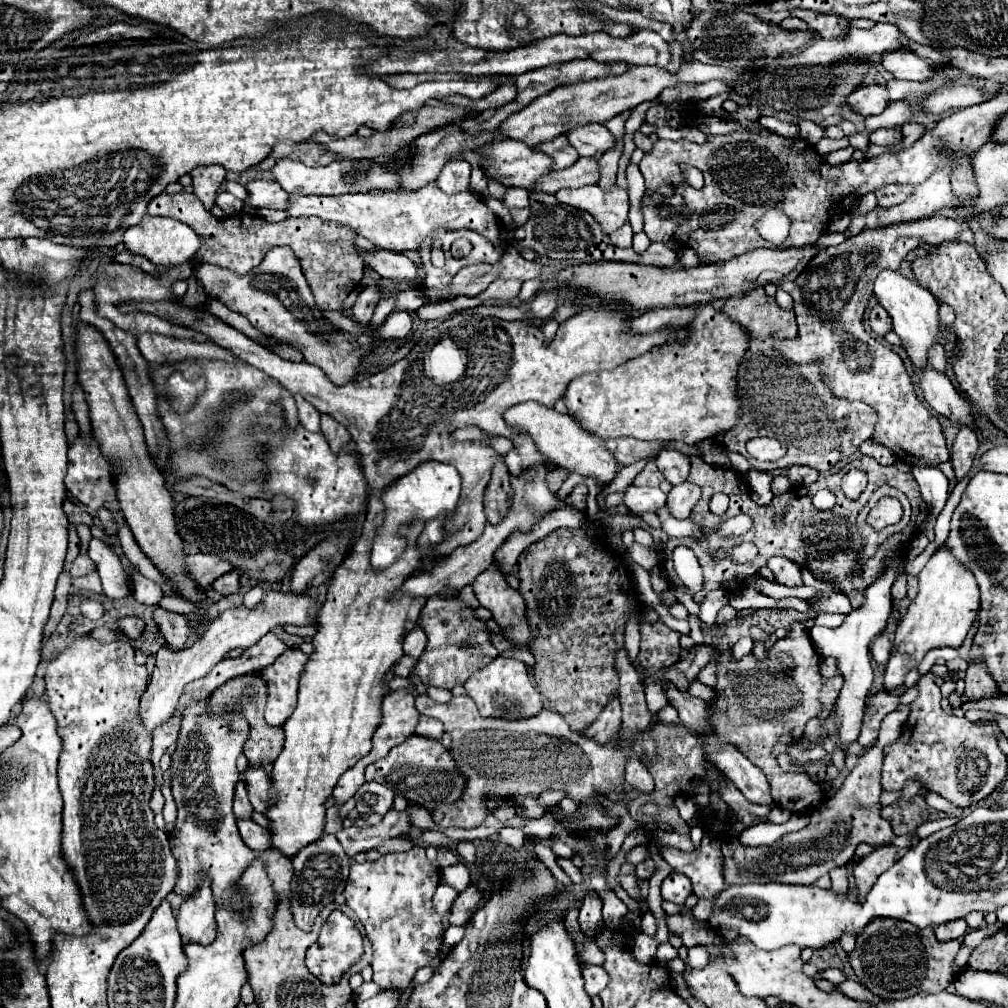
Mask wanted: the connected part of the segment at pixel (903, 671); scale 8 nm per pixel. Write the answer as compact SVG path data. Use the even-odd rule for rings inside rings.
M945 545L927 561L927 565L917 575L919 591L909 599L909 607L895 629L893 653L885 671L885 689L893 689L903 683L905 675L915 669L929 649L935 647L953 647L959 649L965 641L965 635L975 621L979 609L979 587L971 571L967 571Z

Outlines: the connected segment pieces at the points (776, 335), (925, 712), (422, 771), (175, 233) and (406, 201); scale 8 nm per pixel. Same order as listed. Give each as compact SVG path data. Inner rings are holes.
M757 287L749 293L745 293L743 297L731 297L731 301L725 301L723 309L721 309L731 321L739 323L747 333L749 333L749 349L745 351L741 363L739 363L739 371L737 371L737 399L741 403L741 415L735 427L731 427L731 431L727 433L719 433L713 439L727 449L739 451L755 469L779 469L779 467L787 467L787 465L807 465L813 467L817 471L829 471L835 463L839 461L849 461L855 459L859 455L859 445L867 439L871 439L873 435L873 425L877 421L875 411L865 405L863 401L847 401L847 399L837 399L829 393L829 389L819 381L819 367L799 367L795 363L785 361L781 355L777 355L773 351L773 339L783 339L783 337L795 337L797 335L797 323L795 323L795 315L793 311L781 311L775 305L773 297L767 297L763 287ZM753 437L773 437L777 441L781 441L783 445L787 445L787 455L777 459L777 461L769 461L769 463L759 463L757 459L753 459L747 449L745 443Z
M929 671L919 681L919 697L911 703L911 713L907 723L903 725L901 737L885 747L885 761L883 761L883 789L885 791L899 791L907 779L919 779L927 791L935 791L947 801L957 807L975 807L981 799L989 797L1007 777L1007 757L999 749L999 725L997 721L973 723L965 717L947 715L941 709L941 691L935 683L935 675Z
M419 735L407 737L407 741L393 747L387 757L373 761L365 771L365 781L385 783L389 789L395 789L395 793L399 793L401 797L411 799L427 809L457 801L465 787L465 779L457 771L449 751L443 749L439 741L425 739Z
M145 215L143 221L131 229L125 231L123 235L123 243L127 245L127 249L131 253L143 255L147 257L151 263L155 265L177 265L177 263L185 263L189 259L195 257L195 253L201 249L203 245L203 237L199 237L189 225L175 221L171 217L153 217L153 215Z
M437 181L427 183L417 191L369 191L355 195L339 195L339 197L323 197L323 195L289 195L291 205L287 205L287 215L317 215L323 221L335 221L341 225L351 225L361 237L367 237L377 249L387 249L395 253L417 251L419 245L431 237L437 229L457 231L471 229L479 235L487 237L497 249L501 249L501 223L497 215L487 207L481 197L475 197L471 191L461 191L447 195L437 187Z

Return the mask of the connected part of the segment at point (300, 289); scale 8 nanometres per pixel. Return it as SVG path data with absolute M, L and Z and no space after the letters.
M273 247L271 253L265 255L261 265L251 269L247 275L235 275L231 269L223 269L219 265L203 263L199 267L199 279L205 287L205 293L213 299L219 299L231 311L245 315L255 329L265 335L271 335L297 351L301 351L303 359L311 365L317 365L325 371L325 375L335 385L345 385L353 379L359 358L369 353L375 346L389 346L396 339L383 343L353 346L345 337L335 337L335 327L327 327L321 311L315 307L311 289L301 273L299 259L287 247Z

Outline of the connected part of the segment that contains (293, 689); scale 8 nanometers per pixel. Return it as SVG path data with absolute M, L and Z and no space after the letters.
M285 649L277 661L265 669L261 669L261 677L267 681L267 707L265 719L269 725L283 725L287 717L293 713L297 705L297 689L301 673L307 665L309 657L297 649Z

